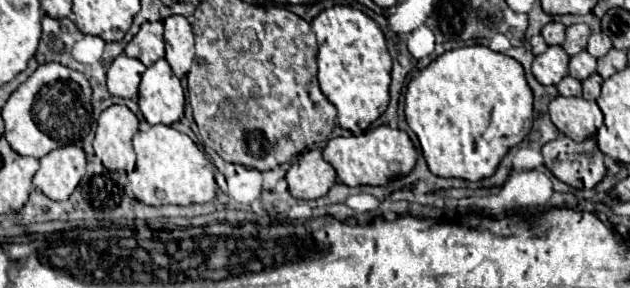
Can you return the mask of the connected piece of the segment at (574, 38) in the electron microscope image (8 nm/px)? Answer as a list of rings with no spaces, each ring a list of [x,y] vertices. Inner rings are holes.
[[[577,23],[577,25],[567,27],[567,39],[565,39],[565,43],[563,43],[563,49],[565,49],[569,55],[577,55],[579,51],[583,51],[583,49],[587,47],[589,35],[591,35],[591,29],[589,29],[589,25],[585,25],[585,23]]]

